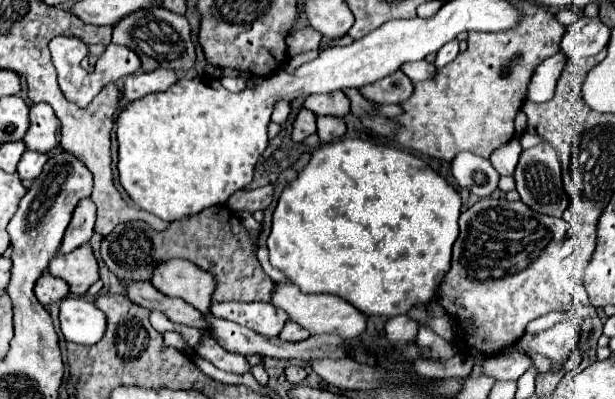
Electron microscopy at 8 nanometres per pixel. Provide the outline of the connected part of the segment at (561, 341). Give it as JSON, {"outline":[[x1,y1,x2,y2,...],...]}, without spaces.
{"outline":[[562,321,534,337,525,334,519,341,519,350,522,348,526,354,537,351,542,355,550,355,552,357,550,373,556,373,564,367,564,361,568,359,570,351,578,349,578,341,580,341,578,323]]}

